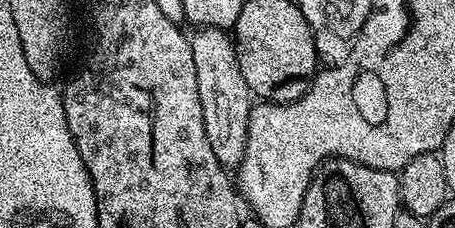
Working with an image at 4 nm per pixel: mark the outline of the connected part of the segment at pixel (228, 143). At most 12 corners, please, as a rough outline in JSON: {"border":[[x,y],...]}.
{"border":[[190,37],[206,138],[228,170],[243,161],[253,97],[232,37]]}

